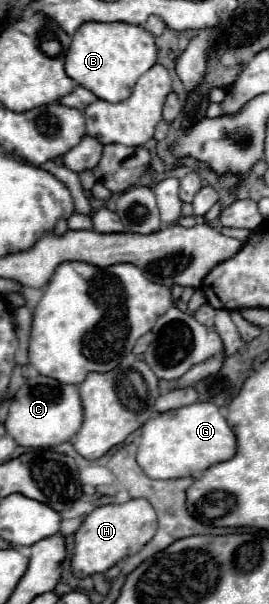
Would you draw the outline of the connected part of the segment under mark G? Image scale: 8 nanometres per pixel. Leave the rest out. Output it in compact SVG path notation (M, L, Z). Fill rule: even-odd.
M193 403L147 421L141 433L137 463L151 479L175 479L199 475L207 467L235 455L235 433L213 403Z

